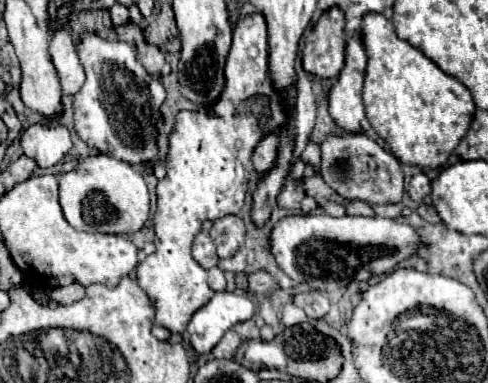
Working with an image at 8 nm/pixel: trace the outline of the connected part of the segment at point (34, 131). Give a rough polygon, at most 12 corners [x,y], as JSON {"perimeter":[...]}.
{"perimeter":[[33,124],[21,150],[39,168],[51,168],[71,150],[67,128]]}

